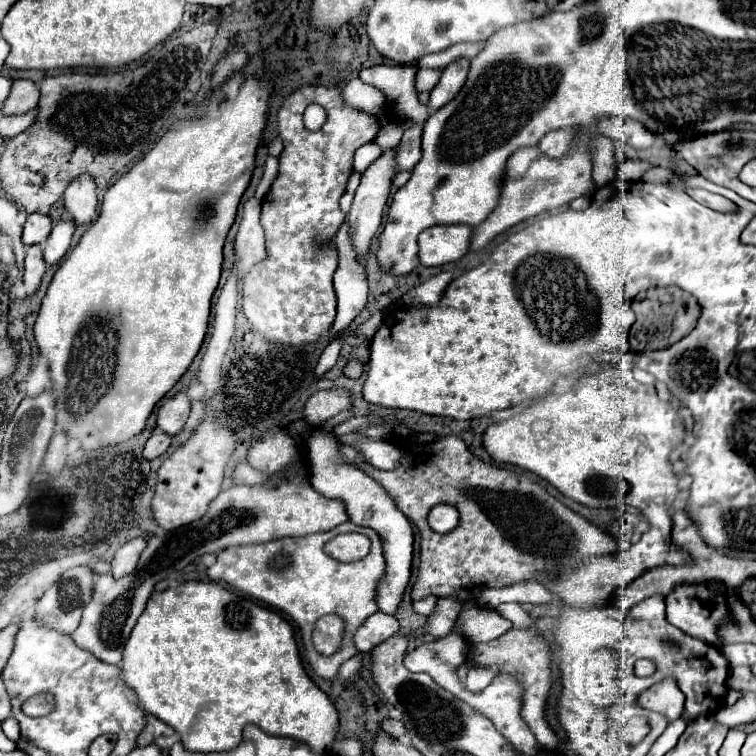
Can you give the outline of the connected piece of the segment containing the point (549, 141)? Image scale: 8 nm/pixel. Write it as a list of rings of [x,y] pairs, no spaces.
[[[556,129],[546,133],[538,147],[548,155],[548,157],[564,157],[566,153],[570,153],[570,145],[574,145],[576,139],[576,131],[574,129]]]

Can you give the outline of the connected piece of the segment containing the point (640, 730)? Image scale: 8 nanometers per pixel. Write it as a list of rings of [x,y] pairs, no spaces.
[[[632,717],[628,723],[626,723],[626,731],[622,733],[622,739],[628,743],[628,745],[638,745],[644,735],[650,733],[650,725],[646,721],[646,717]]]

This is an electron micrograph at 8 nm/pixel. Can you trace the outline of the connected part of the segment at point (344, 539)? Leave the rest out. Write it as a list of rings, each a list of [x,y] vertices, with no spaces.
[[[344,533],[338,535],[336,539],[328,541],[324,545],[324,551],[344,563],[352,563],[352,561],[360,561],[366,557],[366,551],[370,547],[370,541],[364,535],[356,535],[356,533]]]

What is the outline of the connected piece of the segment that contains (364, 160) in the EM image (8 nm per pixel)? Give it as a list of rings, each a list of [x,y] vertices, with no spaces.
[[[366,143],[366,145],[362,145],[362,147],[356,151],[356,155],[354,155],[354,171],[364,173],[366,167],[368,167],[376,157],[380,157],[380,153],[382,153],[382,149],[380,149],[376,143]]]

